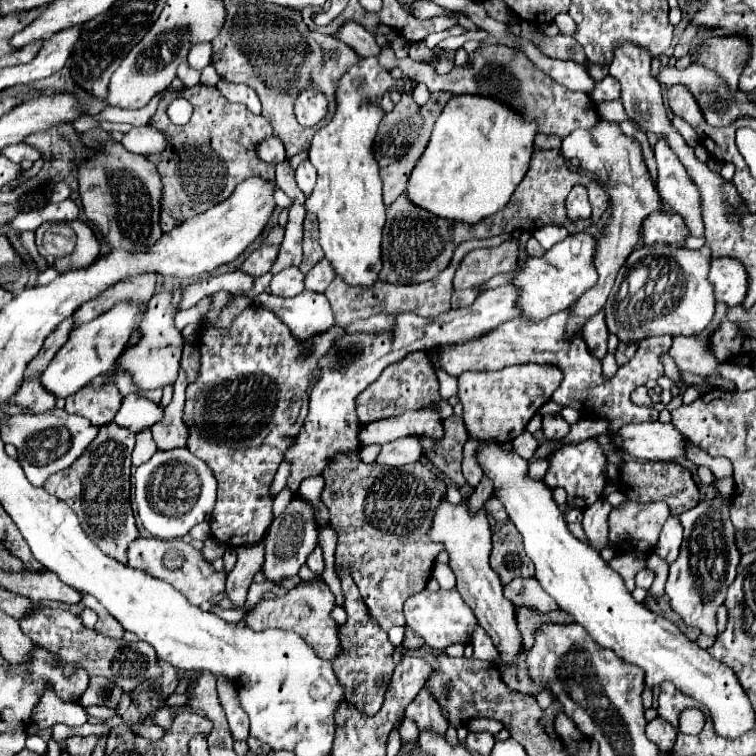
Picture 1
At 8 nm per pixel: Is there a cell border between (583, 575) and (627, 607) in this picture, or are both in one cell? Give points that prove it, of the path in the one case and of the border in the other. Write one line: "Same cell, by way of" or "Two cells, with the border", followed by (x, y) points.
Same cell, by way of (605, 593)

